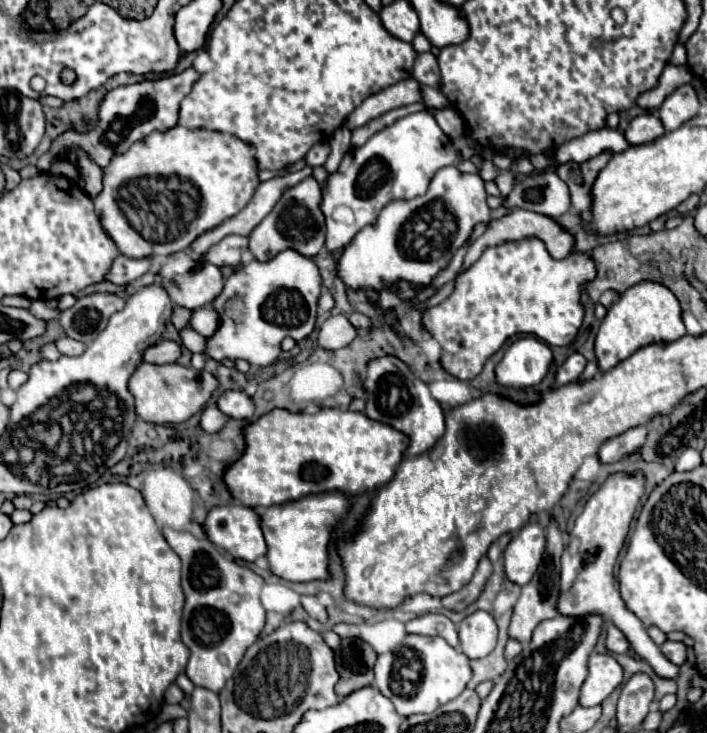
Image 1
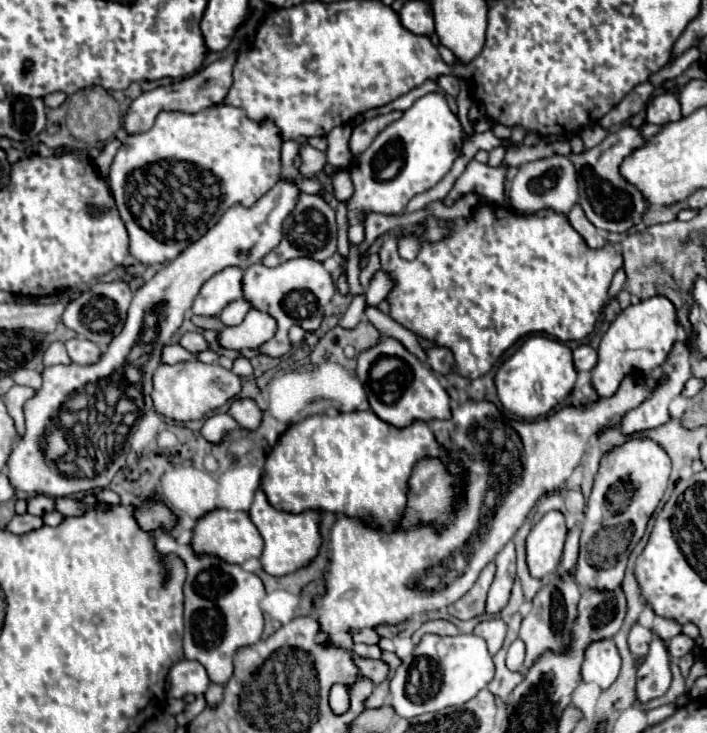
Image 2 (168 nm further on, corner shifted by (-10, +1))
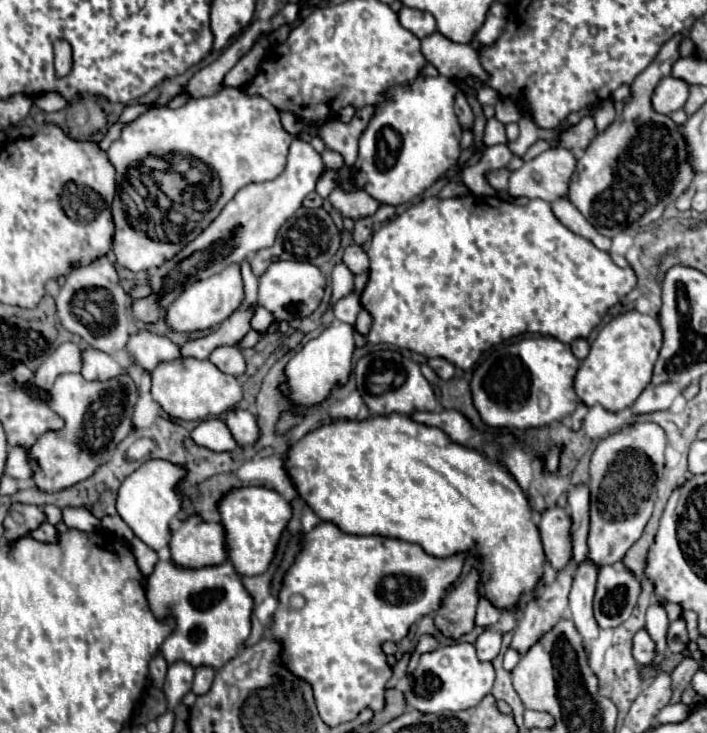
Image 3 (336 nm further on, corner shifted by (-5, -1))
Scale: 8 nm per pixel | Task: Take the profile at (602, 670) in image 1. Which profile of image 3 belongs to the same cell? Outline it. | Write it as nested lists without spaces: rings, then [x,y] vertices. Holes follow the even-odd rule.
[[[585,560],[575,576],[573,576],[573,588],[569,594],[569,608],[571,608],[571,618],[583,638],[585,652],[589,654],[589,642],[597,640],[599,636],[599,626],[593,618],[593,594],[595,594],[595,582],[597,582],[597,568]]]

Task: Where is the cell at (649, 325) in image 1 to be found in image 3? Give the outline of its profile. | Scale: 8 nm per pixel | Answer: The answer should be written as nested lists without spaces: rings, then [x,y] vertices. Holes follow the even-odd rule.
[[[629,310],[613,318],[591,344],[589,356],[581,362],[575,374],[575,392],[587,406],[601,404],[609,412],[629,408],[641,390],[649,384],[651,372],[661,350],[661,324],[655,316]]]

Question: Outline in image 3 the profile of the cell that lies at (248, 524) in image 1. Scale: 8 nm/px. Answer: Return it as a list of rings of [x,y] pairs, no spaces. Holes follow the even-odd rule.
[[[189,516],[177,532],[171,534],[171,558],[185,568],[217,566],[227,560],[225,528],[221,522],[205,522],[201,516]]]

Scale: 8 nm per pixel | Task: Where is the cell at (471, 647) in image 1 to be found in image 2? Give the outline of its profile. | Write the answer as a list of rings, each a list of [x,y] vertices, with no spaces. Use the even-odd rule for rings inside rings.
[[[492,618],[492,620],[486,620],[486,622],[480,622],[474,630],[476,636],[482,636],[488,644],[488,652],[490,654],[496,654],[502,644],[504,644],[504,638],[506,638],[506,624],[500,620],[500,618]]]

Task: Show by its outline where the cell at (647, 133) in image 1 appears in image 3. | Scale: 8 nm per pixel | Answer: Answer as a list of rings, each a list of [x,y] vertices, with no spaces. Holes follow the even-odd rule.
[[[667,76],[655,88],[651,104],[653,104],[653,110],[657,110],[659,114],[671,114],[683,108],[683,104],[687,102],[687,96],[689,96],[689,86],[683,80]]]

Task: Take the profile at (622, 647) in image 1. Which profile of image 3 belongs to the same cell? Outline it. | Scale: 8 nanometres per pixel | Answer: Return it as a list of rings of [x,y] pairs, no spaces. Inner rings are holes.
[[[639,630],[633,636],[633,658],[639,664],[647,666],[647,664],[651,664],[653,656],[655,656],[655,644],[651,642],[651,638],[649,638],[649,634],[645,630]]]

